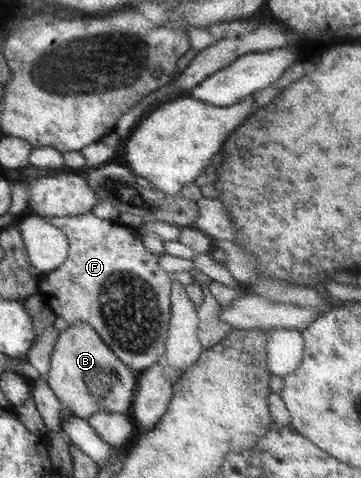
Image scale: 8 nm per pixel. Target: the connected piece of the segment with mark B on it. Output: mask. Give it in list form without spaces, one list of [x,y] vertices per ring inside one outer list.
[[[78,322],[59,331],[54,354],[49,356],[50,369],[45,379],[62,406],[72,410],[72,414],[80,419],[88,419],[99,411],[119,412],[128,414],[136,395],[138,385],[138,373],[127,368],[115,353],[99,338],[99,335],[86,322]]]

